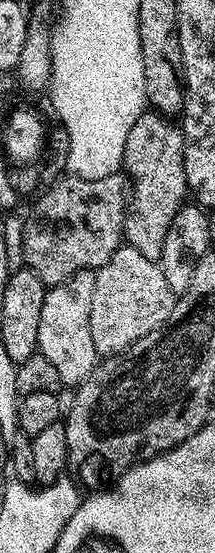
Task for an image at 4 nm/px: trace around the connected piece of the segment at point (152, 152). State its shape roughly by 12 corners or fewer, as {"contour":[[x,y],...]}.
{"contour":[[146,111],[126,135],[124,241],[159,262],[189,196],[184,135]]}

